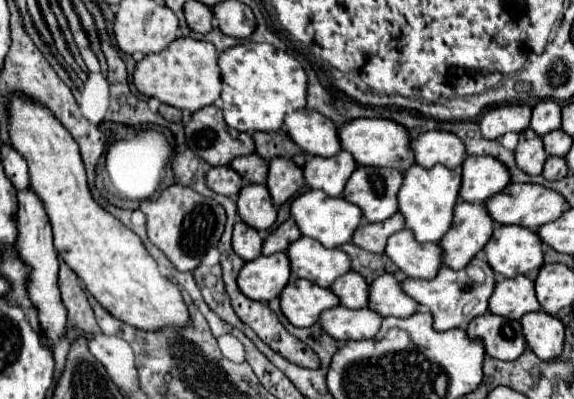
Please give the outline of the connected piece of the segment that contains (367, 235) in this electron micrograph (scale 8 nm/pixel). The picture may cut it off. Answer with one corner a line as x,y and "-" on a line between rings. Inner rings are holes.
395,213
393,217
389,217
387,221
381,221
381,223
365,223
363,227
359,227
353,235
353,243
359,245
361,249
367,249
367,251
373,251
373,253
383,253
385,251
385,245
387,245
387,239
401,231
405,227
405,221
403,221
403,215
401,213

